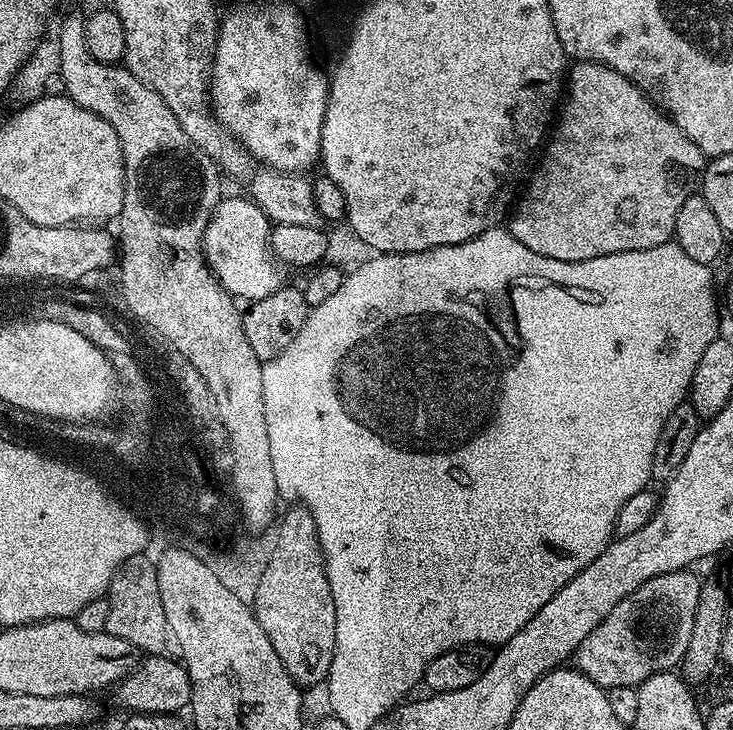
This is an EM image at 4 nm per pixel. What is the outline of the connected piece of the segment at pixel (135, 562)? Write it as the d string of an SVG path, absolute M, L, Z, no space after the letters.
M141 554L139 556L132 556L130 559L125 562L125 564L121 564L119 570L112 576L112 581L108 583L108 591L106 593L106 599L108 601L108 605L110 606L110 614L106 617L106 626L104 627L105 632L109 632L114 638L122 638L126 642L130 642L130 646L134 650L139 650L141 648L141 653L147 654L149 656L166 656L169 655L170 645L173 643L172 639L172 631L170 630L170 622L166 622L166 610L162 610L162 594L158 594L158 574L156 573L155 563L150 559L147 560L147 555Z

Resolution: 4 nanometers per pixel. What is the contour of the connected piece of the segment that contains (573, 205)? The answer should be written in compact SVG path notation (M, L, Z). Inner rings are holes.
M581 60L573 65L573 68L571 65L566 72L566 99L551 129L550 139L543 149L544 157L541 158L540 165L537 166L536 173L533 174L532 181L524 192L524 197L522 197L523 192L519 197L520 205L517 206L516 213L514 213L515 208L511 213L512 221L510 221L510 216L506 231L514 238L518 238L518 242L522 242L526 250L534 250L534 254L542 254L546 258L558 258L558 262L582 262L590 258L602 258L606 254L650 250L654 246L669 243L676 234L676 219L678 210L682 210L682 202L686 202L686 198L690 198L701 183L706 167L704 152L698 150L698 146L690 142L686 134L682 134L682 130L672 121L671 116L665 114L653 101L649 100L633 80L618 74L618 70L614 70L609 64L602 64L598 60Z

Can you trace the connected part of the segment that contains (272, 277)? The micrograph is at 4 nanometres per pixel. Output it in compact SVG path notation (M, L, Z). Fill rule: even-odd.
M225 195L216 205L204 231L202 251L216 281L228 295L251 302L266 298L266 294L274 294L274 290L281 288L282 268L272 254L268 215L250 198L241 196Z

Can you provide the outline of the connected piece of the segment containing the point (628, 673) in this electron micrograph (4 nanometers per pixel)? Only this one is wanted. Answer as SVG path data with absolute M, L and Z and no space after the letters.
M692 570L658 574L650 578L650 582L642 582L634 594L622 598L622 602L582 638L574 653L576 671L607 690L618 686L636 688L654 674L679 669L686 646L690 646L701 583L701 577L696 577Z

